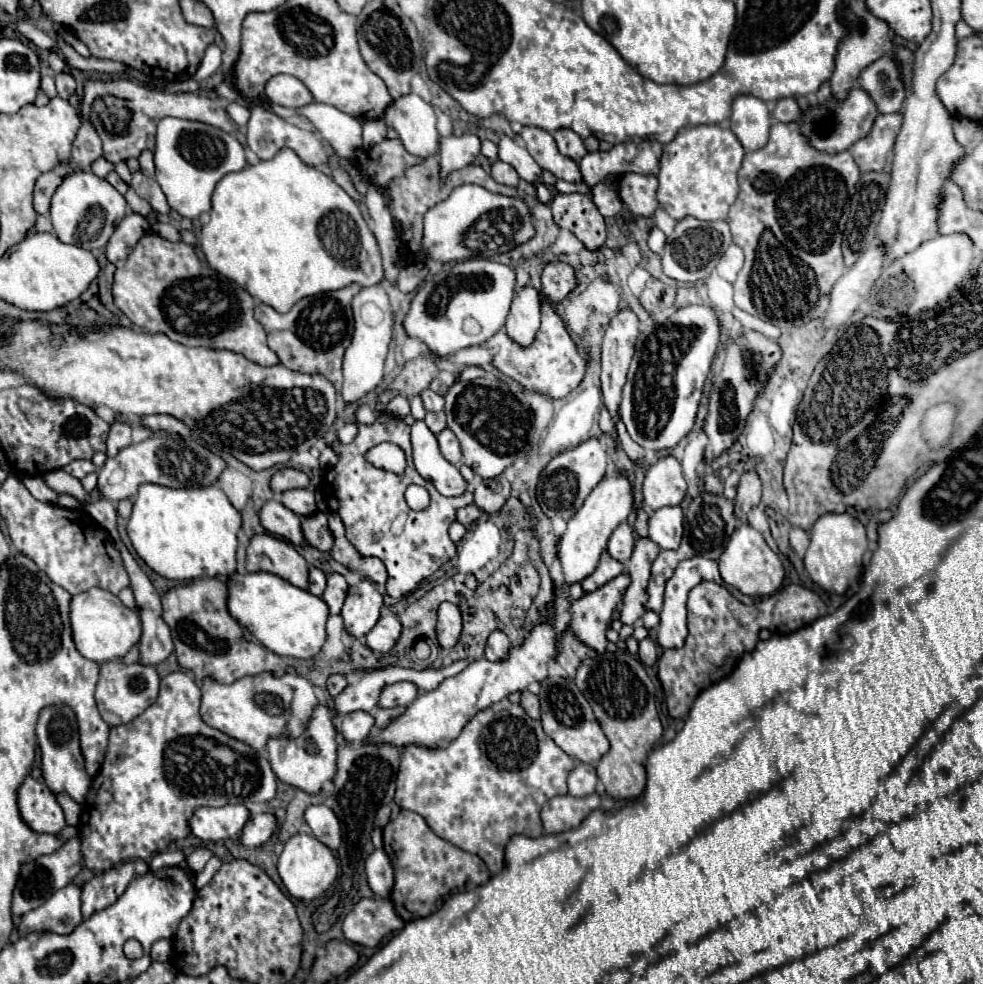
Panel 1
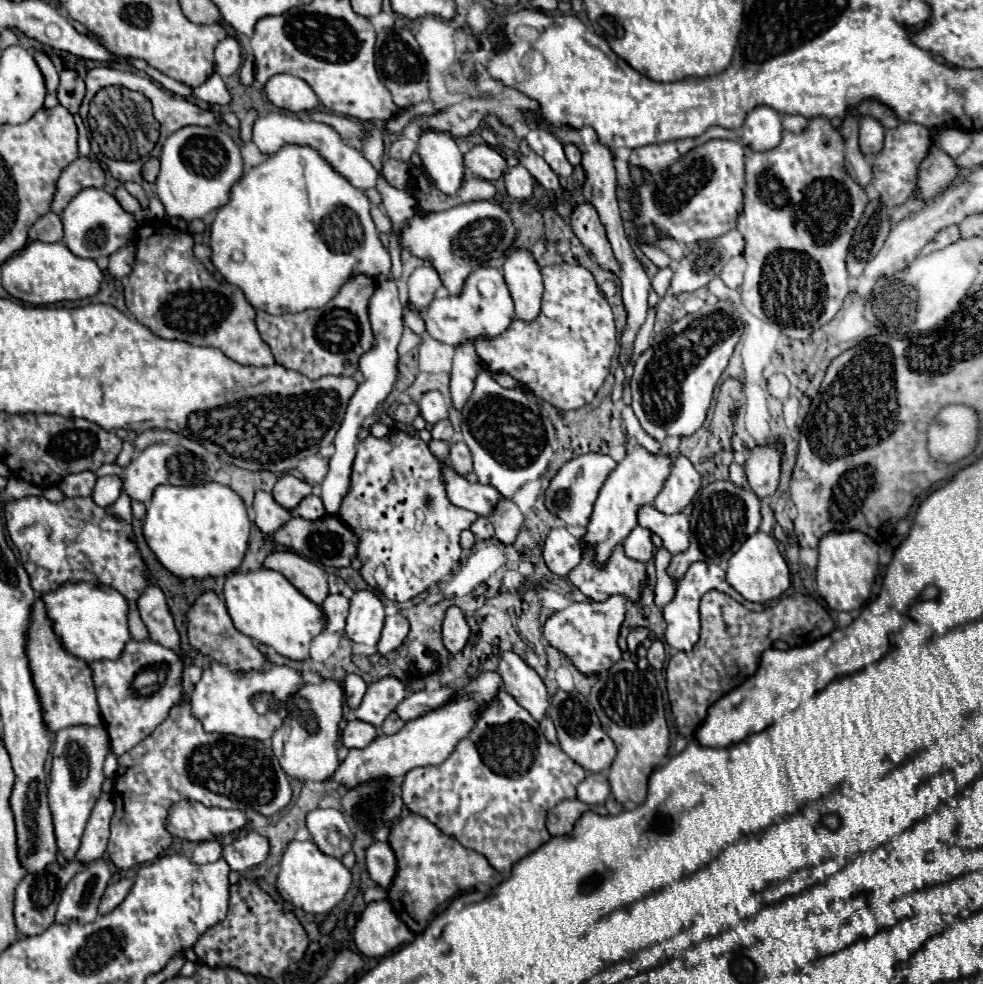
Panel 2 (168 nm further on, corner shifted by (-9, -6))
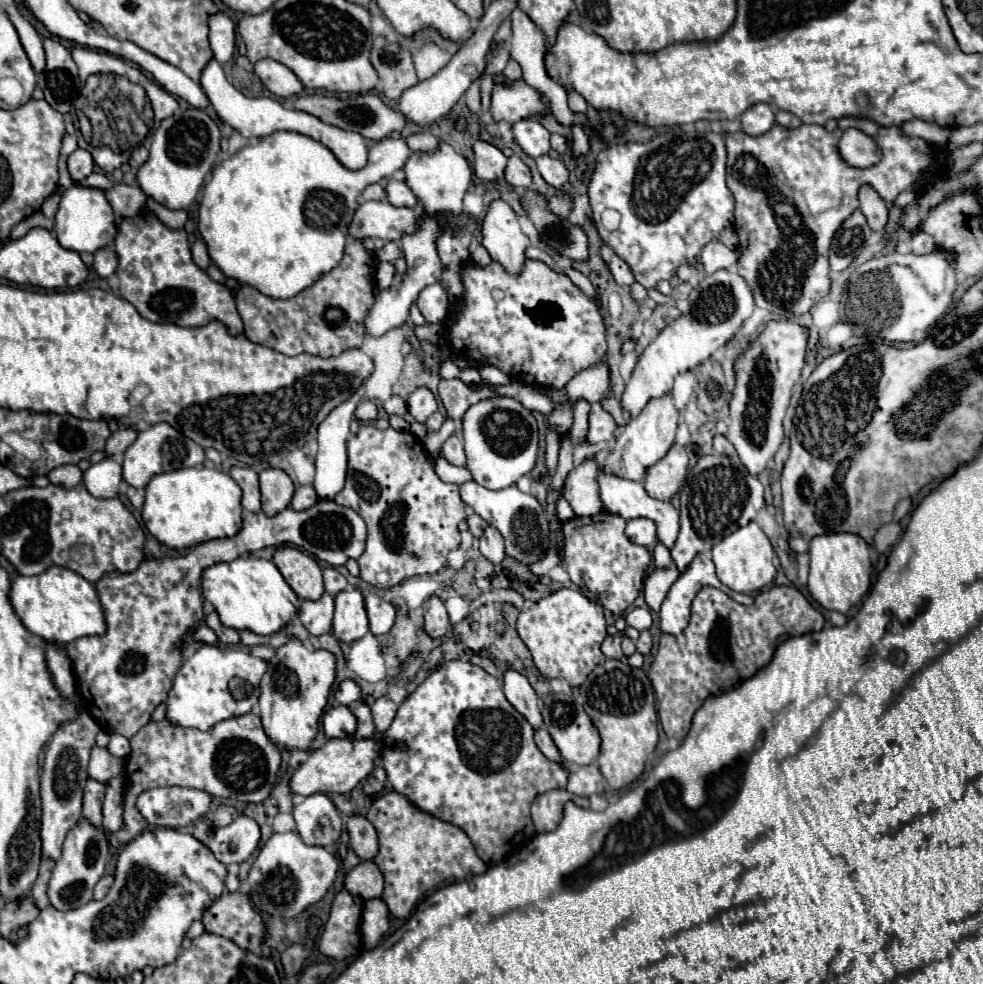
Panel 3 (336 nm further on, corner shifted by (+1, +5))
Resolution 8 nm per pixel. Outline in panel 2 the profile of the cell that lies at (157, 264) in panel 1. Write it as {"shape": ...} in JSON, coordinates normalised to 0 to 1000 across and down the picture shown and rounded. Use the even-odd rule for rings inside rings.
{"shape":[[[161,224],[146,228],[138,236],[138,268],[136,274],[126,283],[126,307],[132,319],[153,337],[169,346],[183,346],[197,352],[218,352],[226,356],[232,364],[254,372],[277,372],[279,362],[271,348],[262,341],[258,329],[260,315],[252,309],[248,297],[232,287],[222,287],[208,268],[199,262],[195,254],[195,240],[173,228],[163,228]]]}

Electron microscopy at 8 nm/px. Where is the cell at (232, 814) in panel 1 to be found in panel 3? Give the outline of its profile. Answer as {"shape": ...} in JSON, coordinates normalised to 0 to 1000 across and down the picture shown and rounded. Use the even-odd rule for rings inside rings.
{"shape":[[[163,800],[140,808],[138,820],[159,840],[187,840],[214,824],[216,810],[201,802]]]}

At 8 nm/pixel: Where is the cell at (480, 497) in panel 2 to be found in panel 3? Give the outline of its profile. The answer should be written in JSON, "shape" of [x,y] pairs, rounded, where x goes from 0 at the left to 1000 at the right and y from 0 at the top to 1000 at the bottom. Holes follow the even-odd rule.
{"shape":[[[476,489],[468,493],[468,503],[474,513],[478,513],[496,534],[505,536],[515,552],[515,564],[525,568],[531,574],[547,572],[562,556],[564,556],[564,542],[560,540],[560,523],[547,511],[545,505],[531,501],[525,493],[515,495],[511,499],[501,499],[484,489]]]}

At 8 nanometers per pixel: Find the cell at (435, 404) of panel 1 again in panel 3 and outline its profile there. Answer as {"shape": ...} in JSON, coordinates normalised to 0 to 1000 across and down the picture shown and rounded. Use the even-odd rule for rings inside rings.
{"shape":[[[423,395],[417,403],[415,403],[415,418],[417,422],[425,428],[425,430],[433,430],[435,424],[446,416],[444,403],[435,397],[435,395]]]}

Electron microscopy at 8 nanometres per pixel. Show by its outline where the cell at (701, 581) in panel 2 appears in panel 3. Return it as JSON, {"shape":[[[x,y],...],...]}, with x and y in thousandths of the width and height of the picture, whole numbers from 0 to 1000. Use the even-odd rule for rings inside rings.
{"shape":[[[712,562],[710,566],[706,566],[706,570],[700,574],[700,578],[688,588],[688,592],[682,597],[673,619],[671,619],[671,639],[675,643],[684,643],[684,645],[692,645],[700,631],[702,631],[702,617],[704,611],[708,607],[708,603],[716,597],[726,597],[737,601],[741,607],[745,607],[747,611],[755,613],[755,615],[765,615],[765,607],[757,605],[757,603],[749,603],[743,597],[734,595],[728,586],[726,580],[726,572],[720,564]]]}

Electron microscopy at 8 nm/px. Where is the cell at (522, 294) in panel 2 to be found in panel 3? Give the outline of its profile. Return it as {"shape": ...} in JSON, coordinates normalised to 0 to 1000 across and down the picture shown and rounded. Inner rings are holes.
{"shape":[[[511,202],[496,208],[490,225],[490,249],[496,253],[501,265],[507,265],[517,277],[529,277],[535,265],[533,253],[539,245],[529,233],[527,218]]]}

